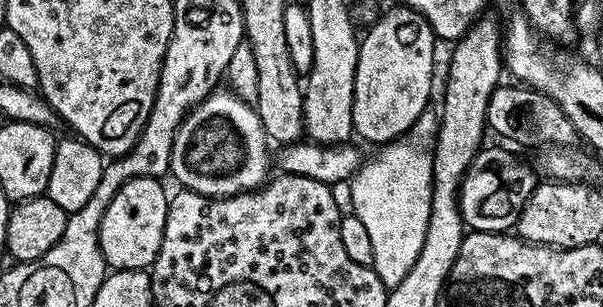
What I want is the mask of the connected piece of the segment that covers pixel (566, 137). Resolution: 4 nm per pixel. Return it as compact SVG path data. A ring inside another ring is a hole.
M501 83L490 95L488 104L488 129L498 136L505 137L513 146L516 145L544 145L543 147L572 147L578 138L574 123L566 119L566 111L537 89L530 89L523 83Z

